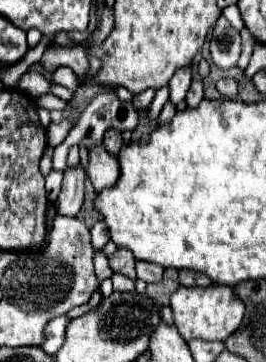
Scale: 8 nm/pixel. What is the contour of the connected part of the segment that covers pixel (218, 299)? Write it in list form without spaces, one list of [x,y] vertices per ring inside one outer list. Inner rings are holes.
[[[210,285],[210,287],[178,287],[172,293],[170,307],[174,313],[174,323],[178,333],[190,341],[190,339],[208,339],[208,341],[226,341],[238,327],[244,317],[244,301],[236,297],[236,291],[232,287],[222,285]]]

